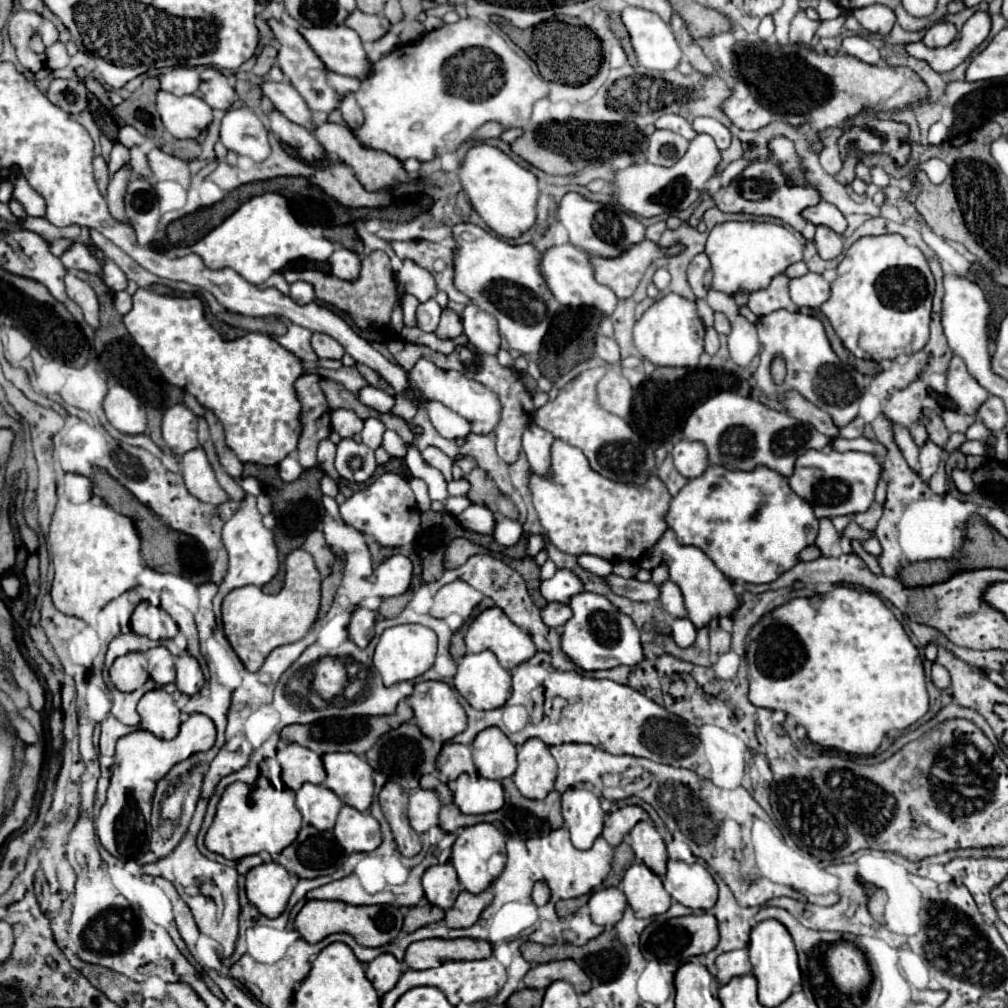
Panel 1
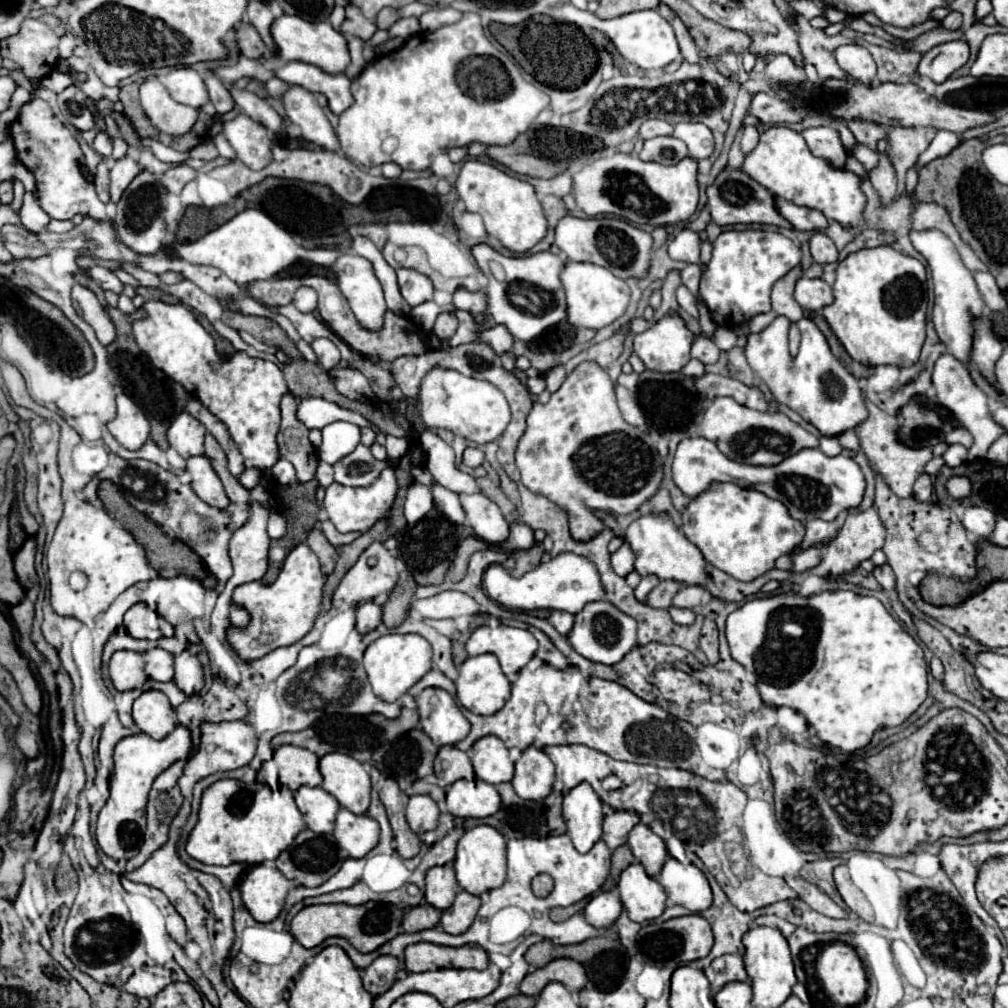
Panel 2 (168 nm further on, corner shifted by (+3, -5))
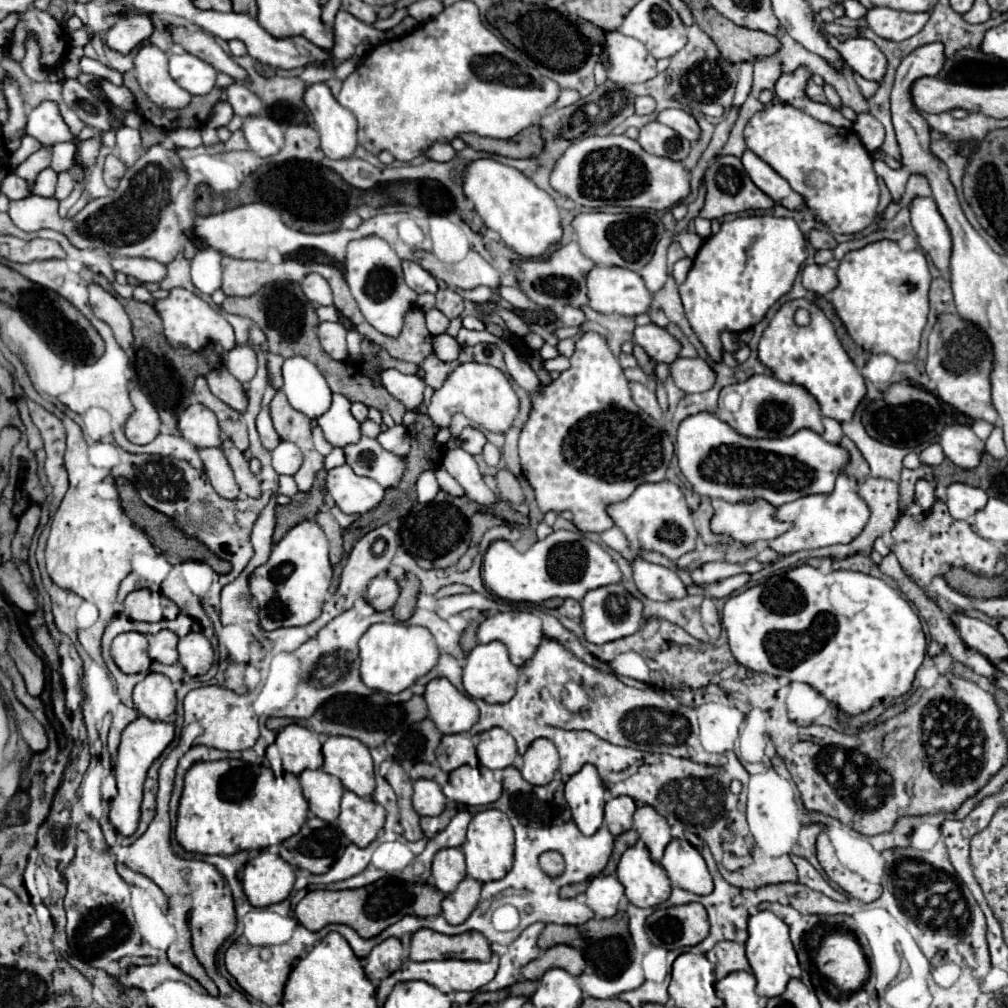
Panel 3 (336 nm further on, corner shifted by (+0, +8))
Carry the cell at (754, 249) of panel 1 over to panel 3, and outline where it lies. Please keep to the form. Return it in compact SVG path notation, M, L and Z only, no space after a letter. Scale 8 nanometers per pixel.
M738 216L732 222L724 222L718 234L706 238L704 246L694 258L686 282L680 286L680 298L692 330L698 334L698 338L702 340L702 344L706 346L708 354L714 360L720 360L722 356L720 332L722 330L742 332L756 326L764 318L768 308L792 288L792 282L798 276L804 260L806 260L806 240L792 218Z

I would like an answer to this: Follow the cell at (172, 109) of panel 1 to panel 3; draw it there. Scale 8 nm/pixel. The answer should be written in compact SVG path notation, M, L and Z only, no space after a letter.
M156 46L140 48L134 66L140 88L162 110L182 110L192 100L192 96L170 78L168 56Z

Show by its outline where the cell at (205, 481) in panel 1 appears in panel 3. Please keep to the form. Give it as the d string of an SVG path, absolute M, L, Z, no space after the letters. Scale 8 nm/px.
M202 448L198 452L200 452L200 458L204 462L204 474L208 476L212 488L222 498L228 498L228 500L238 498L240 488L234 480L234 474L232 474L232 470L228 466L228 460L224 458L222 450L220 448Z

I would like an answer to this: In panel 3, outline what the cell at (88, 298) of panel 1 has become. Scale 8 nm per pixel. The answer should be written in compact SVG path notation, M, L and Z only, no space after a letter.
M90 284L88 292L90 292L90 306L92 306L96 318L104 320L112 328L116 342L124 350L130 350L132 348L132 340L134 340L132 338L132 328L130 328L130 318L124 312L124 308L118 302L118 298L112 296L110 292L106 292L98 284Z

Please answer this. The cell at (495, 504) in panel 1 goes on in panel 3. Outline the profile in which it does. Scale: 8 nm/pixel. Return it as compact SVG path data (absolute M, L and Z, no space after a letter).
M500 470L494 478L498 484L498 494L504 502L510 502L510 504L522 504L524 502L524 492L518 484L518 478L512 472Z

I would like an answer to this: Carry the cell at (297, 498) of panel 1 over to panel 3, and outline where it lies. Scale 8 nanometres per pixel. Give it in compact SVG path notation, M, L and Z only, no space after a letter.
M320 470L316 474L312 490L292 496L292 502L286 506L278 506L274 544L278 544L284 538L284 534L288 534L296 524L304 520L314 520L314 516L324 504L324 484L326 484L326 470Z

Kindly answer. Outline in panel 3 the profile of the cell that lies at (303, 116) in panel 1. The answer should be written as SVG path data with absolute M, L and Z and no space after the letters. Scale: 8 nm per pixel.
M312 84L304 92L304 104L314 118L314 126L322 140L322 150L328 158L340 160L354 154L356 148L356 118L342 108L326 84Z

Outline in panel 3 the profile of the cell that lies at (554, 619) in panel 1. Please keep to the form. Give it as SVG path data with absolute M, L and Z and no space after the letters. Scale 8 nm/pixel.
M566 598L564 604L558 608L558 612L560 612L562 616L568 616L568 618L580 618L580 614L582 614L582 606L580 606L578 600Z

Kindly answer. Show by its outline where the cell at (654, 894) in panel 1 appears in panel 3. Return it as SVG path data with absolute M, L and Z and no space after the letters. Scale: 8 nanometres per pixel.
M640 840L622 854L616 876L626 888L626 898L638 908L654 908L666 902L672 890L666 870L650 860Z

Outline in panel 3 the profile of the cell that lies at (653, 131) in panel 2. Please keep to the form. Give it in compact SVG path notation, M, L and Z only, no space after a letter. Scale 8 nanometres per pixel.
M642 96L642 98L636 98L634 108L636 108L636 114L640 114L640 116L654 114L654 110L656 110L656 102L654 102L654 98L650 98L650 96Z

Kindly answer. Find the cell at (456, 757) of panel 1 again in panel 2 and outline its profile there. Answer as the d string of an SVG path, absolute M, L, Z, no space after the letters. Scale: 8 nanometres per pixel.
M453 745L439 749L433 768L441 787L449 787L451 783L455 783L459 779L469 779L469 781L475 779L475 773L473 773L467 753L459 751Z

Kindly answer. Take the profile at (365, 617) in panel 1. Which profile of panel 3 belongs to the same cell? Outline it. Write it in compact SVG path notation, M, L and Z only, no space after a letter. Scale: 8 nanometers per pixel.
M382 576L380 580L382 580L382 594L378 594L378 596L366 596L368 604L376 612L390 610L396 604L396 600L398 600L398 584L394 580L390 580L388 576Z

